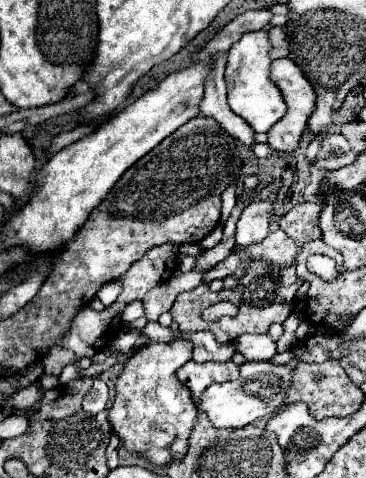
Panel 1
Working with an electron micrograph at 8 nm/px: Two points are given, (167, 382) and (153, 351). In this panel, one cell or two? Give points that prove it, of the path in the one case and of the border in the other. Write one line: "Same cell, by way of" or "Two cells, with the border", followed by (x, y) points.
Same cell, by way of (156, 371)

